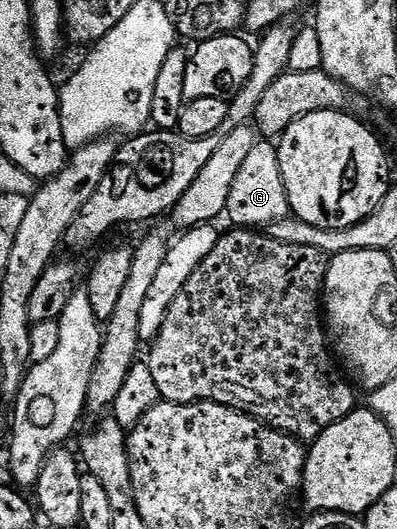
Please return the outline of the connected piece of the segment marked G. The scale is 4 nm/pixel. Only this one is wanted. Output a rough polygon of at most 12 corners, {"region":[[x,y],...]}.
{"region":[[256,141],[229,188],[235,228],[290,214],[279,147]]}

